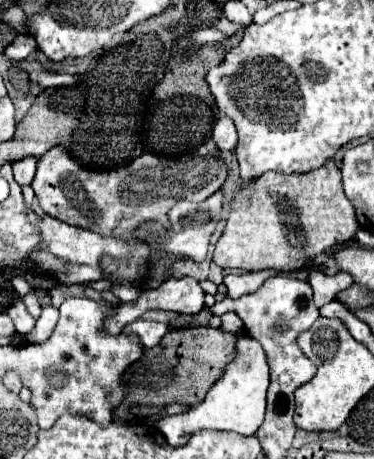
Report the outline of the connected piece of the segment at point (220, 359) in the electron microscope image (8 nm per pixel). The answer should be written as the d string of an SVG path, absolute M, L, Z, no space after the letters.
M182 328L170 330L162 344L154 348L146 348L142 358L136 360L122 374L122 388L126 390L126 398L118 404L114 412L116 422L134 422L134 414L130 408L134 404L152 404L166 406L172 402L180 402L186 406L196 406L200 398L206 396L208 388L222 374L224 364L234 358L234 344L238 334L226 334L220 328Z

